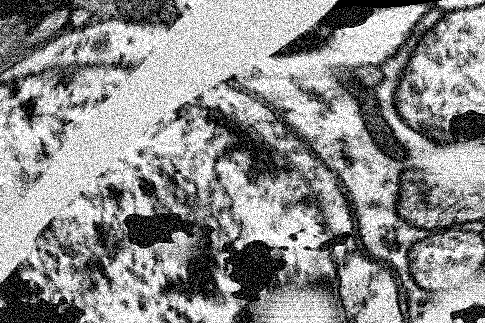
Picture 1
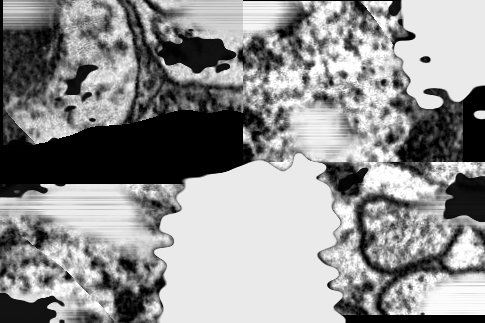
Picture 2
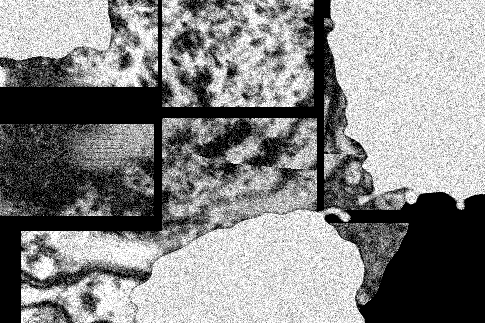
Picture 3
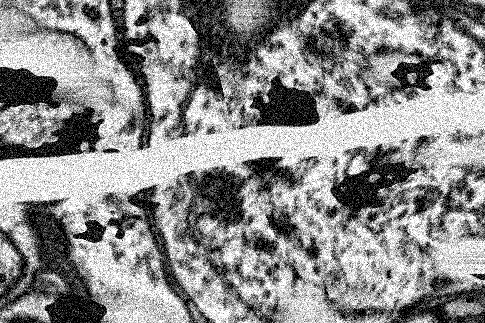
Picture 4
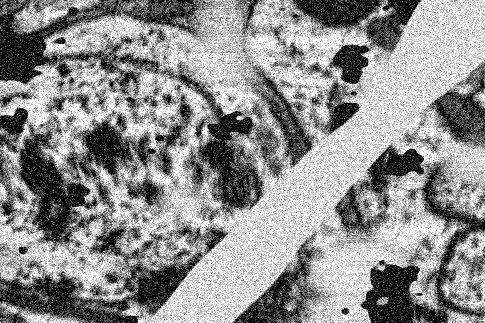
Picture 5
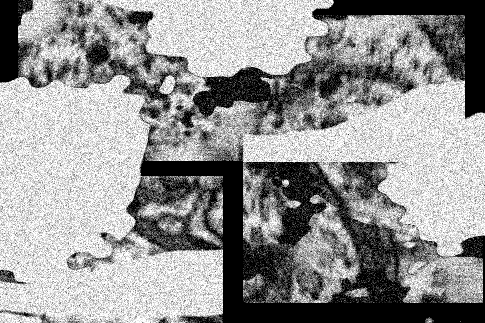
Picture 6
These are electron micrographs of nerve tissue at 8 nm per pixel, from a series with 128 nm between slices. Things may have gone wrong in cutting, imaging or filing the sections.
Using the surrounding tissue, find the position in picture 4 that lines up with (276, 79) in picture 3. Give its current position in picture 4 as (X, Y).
(363, 277)

